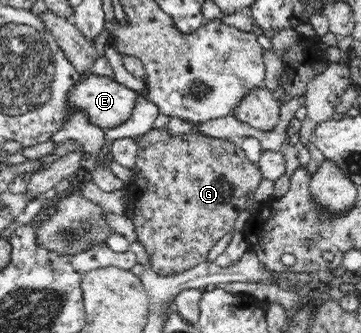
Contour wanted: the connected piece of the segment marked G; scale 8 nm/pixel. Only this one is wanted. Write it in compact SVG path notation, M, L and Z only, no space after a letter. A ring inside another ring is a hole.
M165 128L151 129L147 131L143 136L136 136L135 142L139 147L138 157L136 165L133 168L135 172L133 180L144 181L146 185L140 191L140 195L136 197L134 201L134 211L132 211L132 224L134 224L134 233L137 241L140 241L146 249L146 253L152 268L152 271L156 274L164 277L174 276L182 273L183 271L192 269L195 265L205 262L208 257L208 251L212 249L212 246L222 239L226 233L232 231L236 218L241 212L246 210L246 203L248 203L248 195L254 193L260 182L262 181L262 172L256 164L252 164L246 157L245 151L241 148L238 141L231 139L222 139L217 137L210 137L202 134L192 134L191 132L184 135L170 135Z

